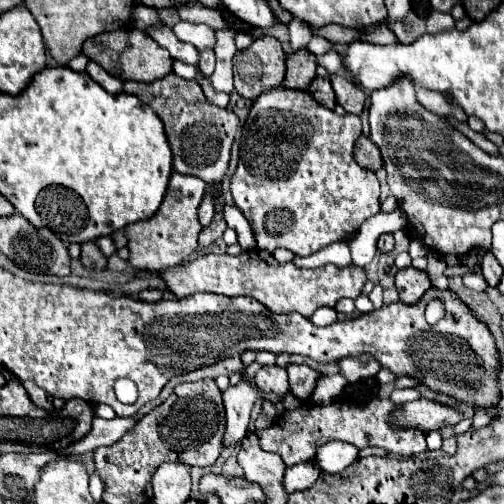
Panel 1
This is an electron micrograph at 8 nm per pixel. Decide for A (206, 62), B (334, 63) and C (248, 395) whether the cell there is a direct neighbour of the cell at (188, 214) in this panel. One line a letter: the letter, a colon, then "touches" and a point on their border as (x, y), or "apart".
A: apart
B: apart
C: apart

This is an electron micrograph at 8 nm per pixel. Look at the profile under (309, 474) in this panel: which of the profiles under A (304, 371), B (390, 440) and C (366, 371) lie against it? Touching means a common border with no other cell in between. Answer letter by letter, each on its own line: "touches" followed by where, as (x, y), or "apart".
A: apart
B: touches (300, 462)
C: apart

